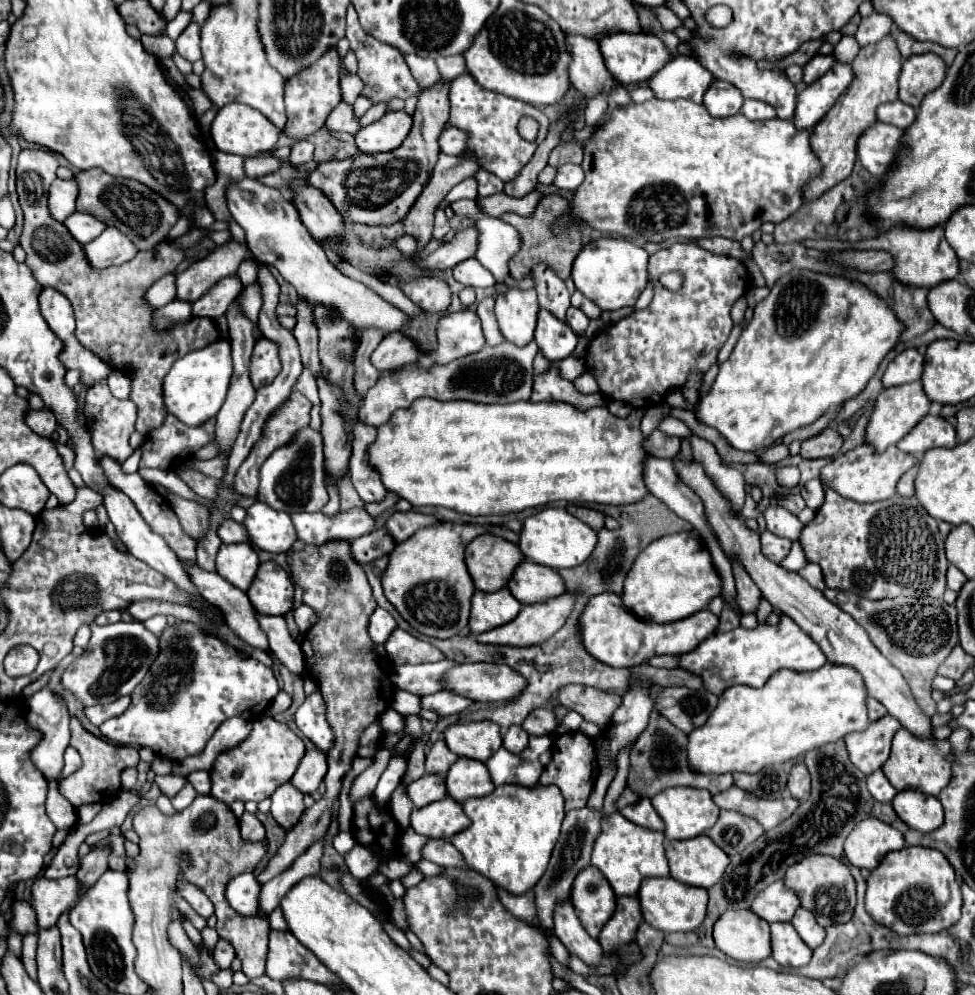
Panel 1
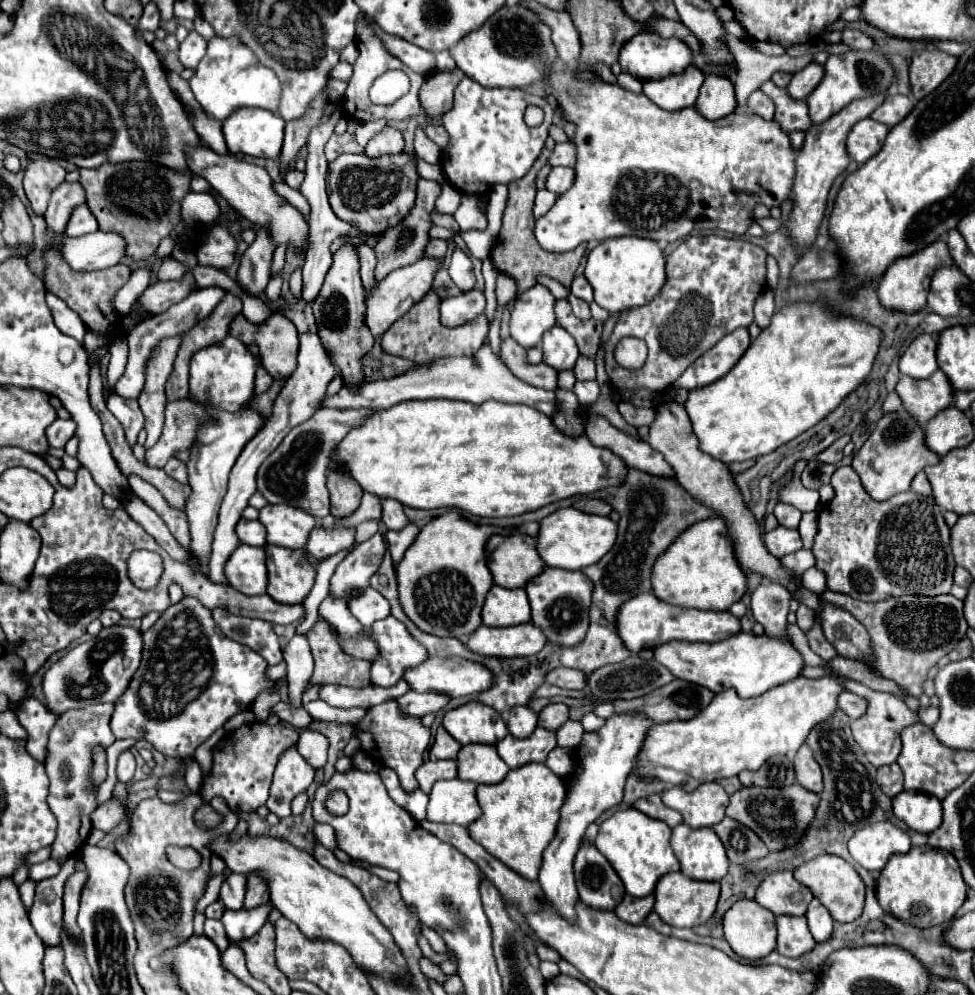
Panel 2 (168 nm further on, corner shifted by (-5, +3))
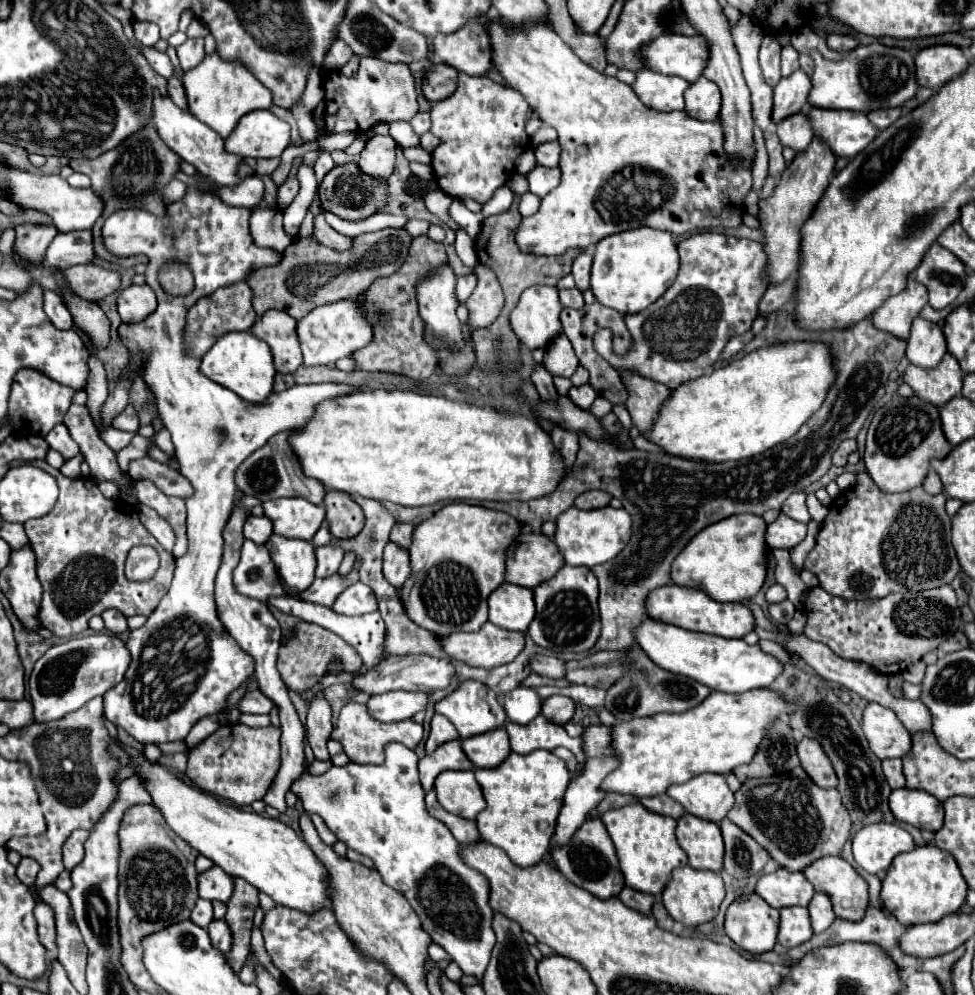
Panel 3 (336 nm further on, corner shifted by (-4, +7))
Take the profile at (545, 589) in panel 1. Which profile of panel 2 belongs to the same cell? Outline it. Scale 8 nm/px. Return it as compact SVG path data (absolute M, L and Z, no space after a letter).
M545 566L537 578L531 578L525 584L525 592L531 604L531 614L535 618L533 622L545 632L549 642L573 646L585 638L589 626L591 588L593 584L589 582L589 578L585 578L583 572L559 570L549 566Z

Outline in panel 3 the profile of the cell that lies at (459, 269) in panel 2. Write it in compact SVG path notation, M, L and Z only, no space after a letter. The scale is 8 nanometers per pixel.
M476 272L466 274L466 276L458 276L456 298L458 298L460 304L464 304L464 302L470 298L470 294L472 294L474 288L476 288L476 284L478 284L478 276L476 276Z

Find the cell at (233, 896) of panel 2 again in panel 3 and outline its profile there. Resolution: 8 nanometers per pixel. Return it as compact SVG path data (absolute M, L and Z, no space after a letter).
M212 866L210 870L198 874L198 892L200 892L200 898L228 902L232 890L234 890L232 878L222 868L218 868L218 866Z

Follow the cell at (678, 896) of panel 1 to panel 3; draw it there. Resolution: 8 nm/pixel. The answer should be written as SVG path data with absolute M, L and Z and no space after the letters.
M690 866L676 868L672 872L672 880L662 892L662 902L668 910L668 914L676 920L682 922L684 926L700 926L716 918L718 908L724 900L724 882L718 872L700 872Z

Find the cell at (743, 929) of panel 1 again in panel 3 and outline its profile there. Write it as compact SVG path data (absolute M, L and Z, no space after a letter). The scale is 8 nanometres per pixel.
M758 894L740 896L726 912L726 934L750 954L768 952L776 944L778 910L768 906Z

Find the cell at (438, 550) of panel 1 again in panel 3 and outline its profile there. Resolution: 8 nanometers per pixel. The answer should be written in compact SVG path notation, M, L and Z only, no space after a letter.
M448 504L438 510L432 518L424 520L414 528L412 546L410 546L410 564L412 574L404 588L400 590L400 598L408 616L428 632L436 634L438 638L446 638L452 632L474 632L488 620L488 596L504 582L506 570L506 550L518 538L520 522L498 510L488 510L484 506L474 504Z

